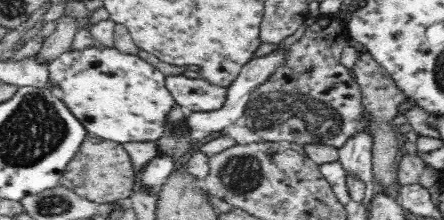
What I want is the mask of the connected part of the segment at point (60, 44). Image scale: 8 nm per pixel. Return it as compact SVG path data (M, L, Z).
M60 17L54 32L42 40L40 50L32 56L34 60L39 64L49 64L64 52L70 51L78 22L79 18L75 20Z

